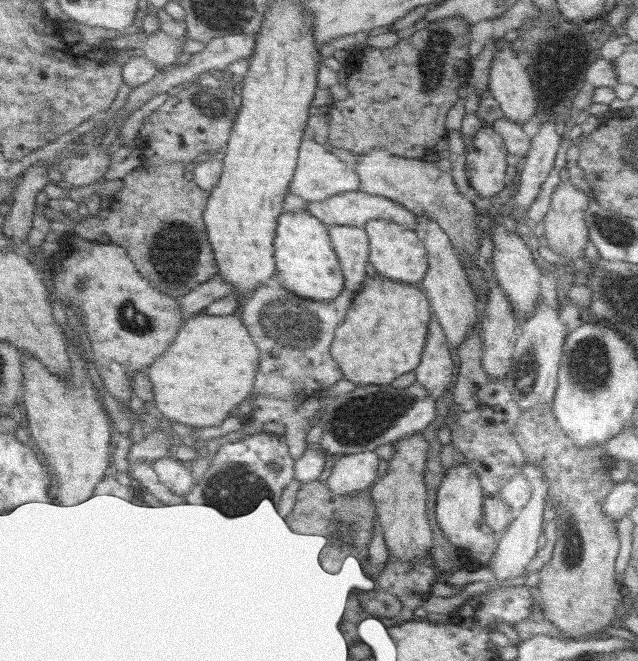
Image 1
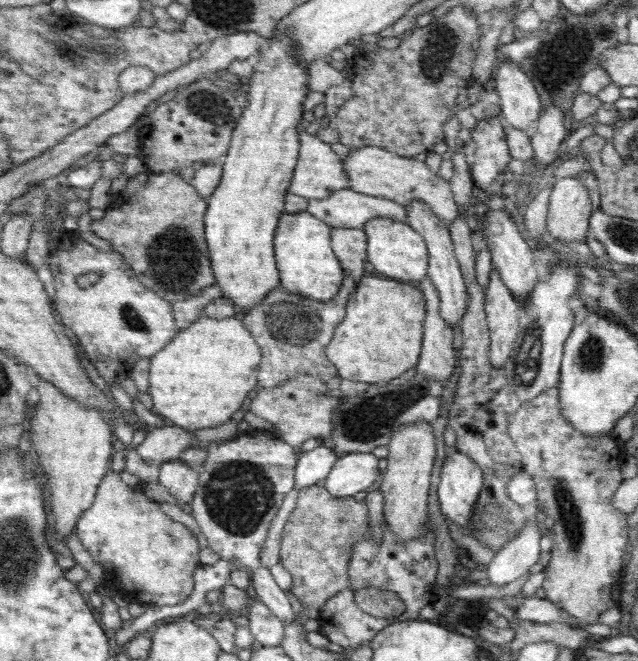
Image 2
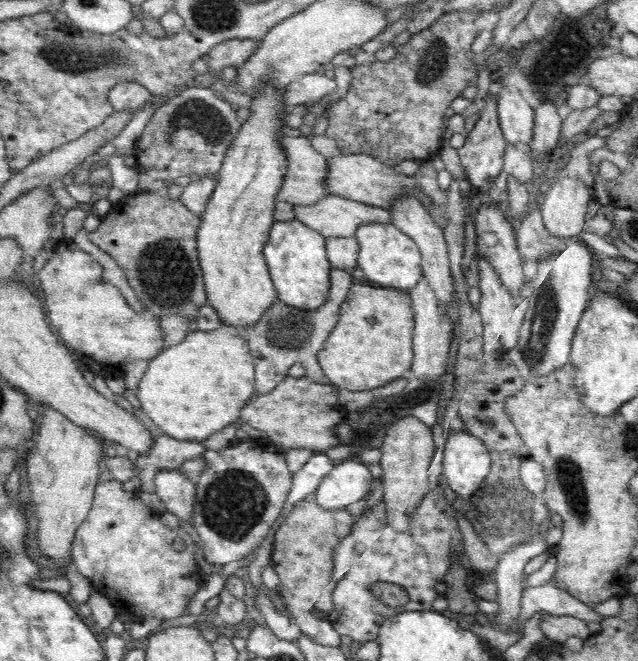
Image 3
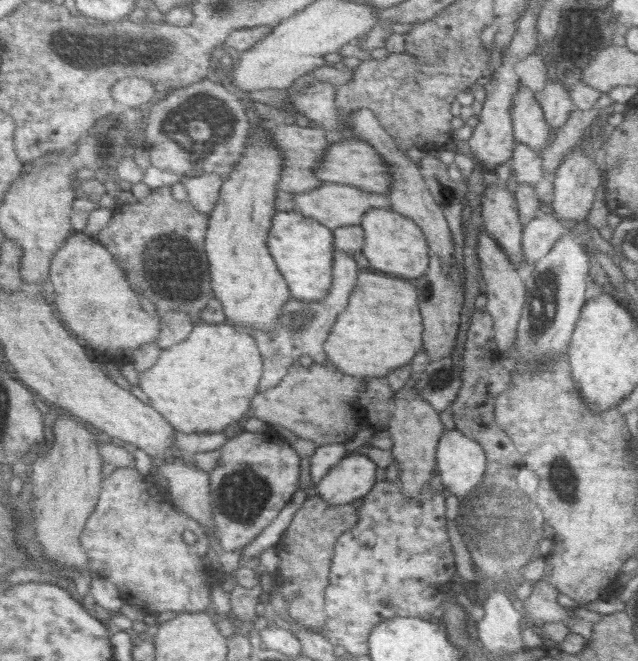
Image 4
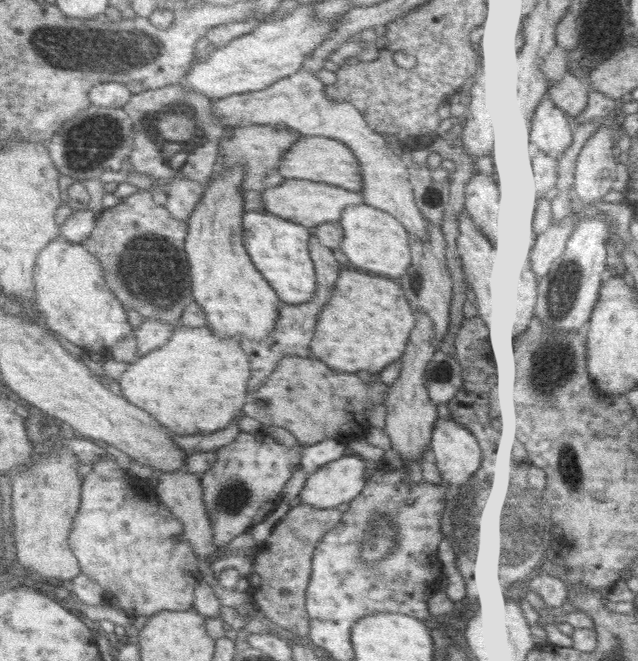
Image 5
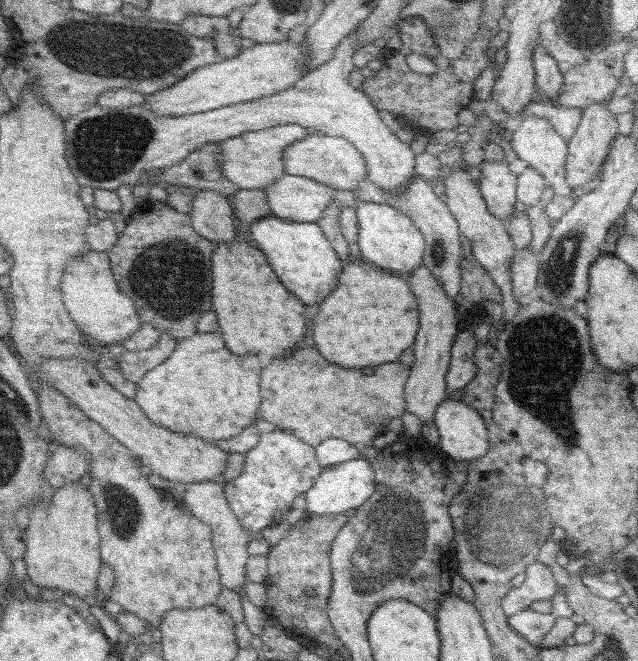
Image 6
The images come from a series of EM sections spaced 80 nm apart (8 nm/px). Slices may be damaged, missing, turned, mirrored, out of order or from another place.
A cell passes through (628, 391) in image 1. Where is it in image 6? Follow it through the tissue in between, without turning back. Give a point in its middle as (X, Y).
(624, 320)

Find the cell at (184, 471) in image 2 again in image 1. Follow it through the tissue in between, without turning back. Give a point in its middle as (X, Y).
(175, 475)

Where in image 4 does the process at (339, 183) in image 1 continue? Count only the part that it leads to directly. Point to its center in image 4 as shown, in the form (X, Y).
(305, 149)

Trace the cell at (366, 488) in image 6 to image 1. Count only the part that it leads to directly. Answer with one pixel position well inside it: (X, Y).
(350, 474)

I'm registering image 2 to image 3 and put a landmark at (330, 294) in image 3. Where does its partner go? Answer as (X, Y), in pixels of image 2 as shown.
(337, 285)

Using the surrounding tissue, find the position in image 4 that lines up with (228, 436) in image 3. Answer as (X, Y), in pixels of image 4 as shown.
(235, 427)

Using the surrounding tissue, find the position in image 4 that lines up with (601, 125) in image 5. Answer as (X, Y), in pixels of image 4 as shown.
(584, 125)

